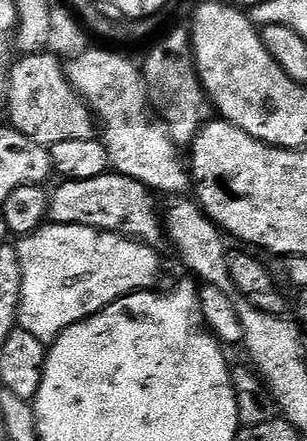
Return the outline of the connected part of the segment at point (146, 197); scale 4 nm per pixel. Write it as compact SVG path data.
M108 171L105 175L97 175L97 179L77 179L76 181L69 181L66 179L58 182L60 185L53 189L51 193L51 202L49 203L48 218L56 225L84 225L85 227L93 227L94 229L103 229L106 233L121 233L124 237L129 237L137 241L144 241L147 245L154 245L156 247L162 246L162 241L165 241L165 217L161 212L161 205L159 209L160 198L156 196L152 190L148 189L146 185L142 185L137 179L129 179L125 175L114 171Z

